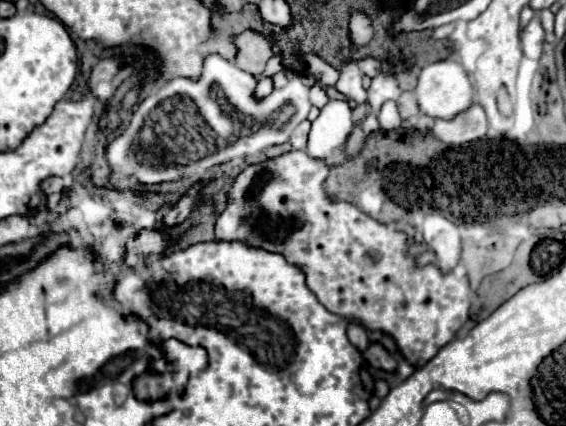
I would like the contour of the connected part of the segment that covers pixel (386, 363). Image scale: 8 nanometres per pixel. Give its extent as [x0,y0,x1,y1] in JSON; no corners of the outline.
[363,343,397,373]

